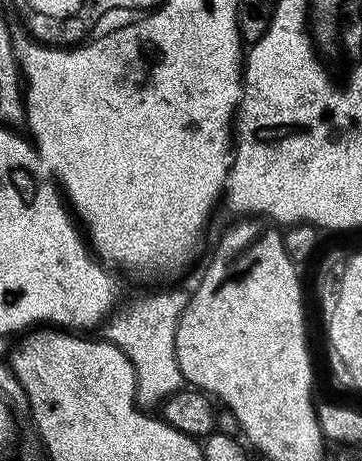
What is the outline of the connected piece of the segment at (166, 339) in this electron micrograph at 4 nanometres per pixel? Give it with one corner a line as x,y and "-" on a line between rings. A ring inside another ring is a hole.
157,292
134,304
118,307
104,321
104,339
119,346
131,362
137,379
137,403
159,406
171,394
183,387
179,362
175,358
175,330
189,301
189,292

